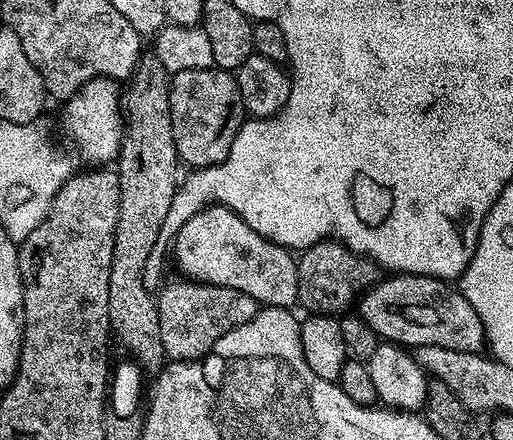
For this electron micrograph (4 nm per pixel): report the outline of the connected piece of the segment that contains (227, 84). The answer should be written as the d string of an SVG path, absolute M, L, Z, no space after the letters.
M218 67L176 73L171 77L169 111L173 119L173 139L177 143L180 162L196 169L220 165L227 158L223 153L225 147L231 147L229 139L235 138L235 111L245 113L239 78L234 72Z

